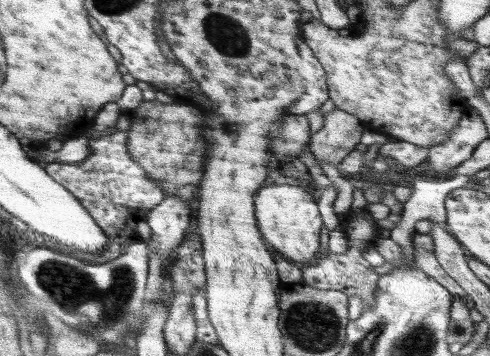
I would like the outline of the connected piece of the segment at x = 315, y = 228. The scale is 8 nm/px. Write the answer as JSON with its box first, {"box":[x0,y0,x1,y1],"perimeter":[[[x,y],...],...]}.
{"box":[254,185,323,264],"perimeter":[[[264,185],[254,197],[256,219],[263,241],[273,251],[284,255],[294,264],[312,264],[320,247],[320,229],[323,225],[315,192],[294,185]]]}

